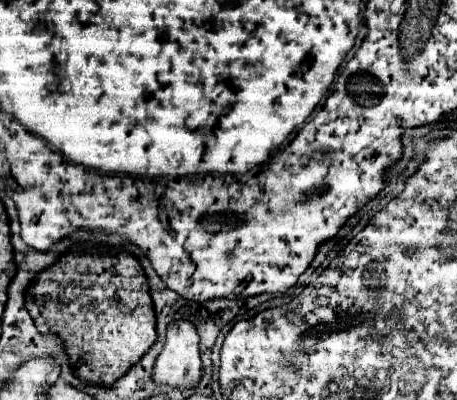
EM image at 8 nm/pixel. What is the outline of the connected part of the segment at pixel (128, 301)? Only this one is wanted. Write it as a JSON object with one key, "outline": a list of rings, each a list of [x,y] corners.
{"outline":[[[69,252],[61,256],[53,266],[37,274],[35,282],[27,290],[25,306],[39,332],[53,332],[61,338],[73,372],[85,384],[115,384],[115,380],[119,380],[125,370],[137,364],[157,340],[155,312],[145,272],[137,258],[127,252]]]}

